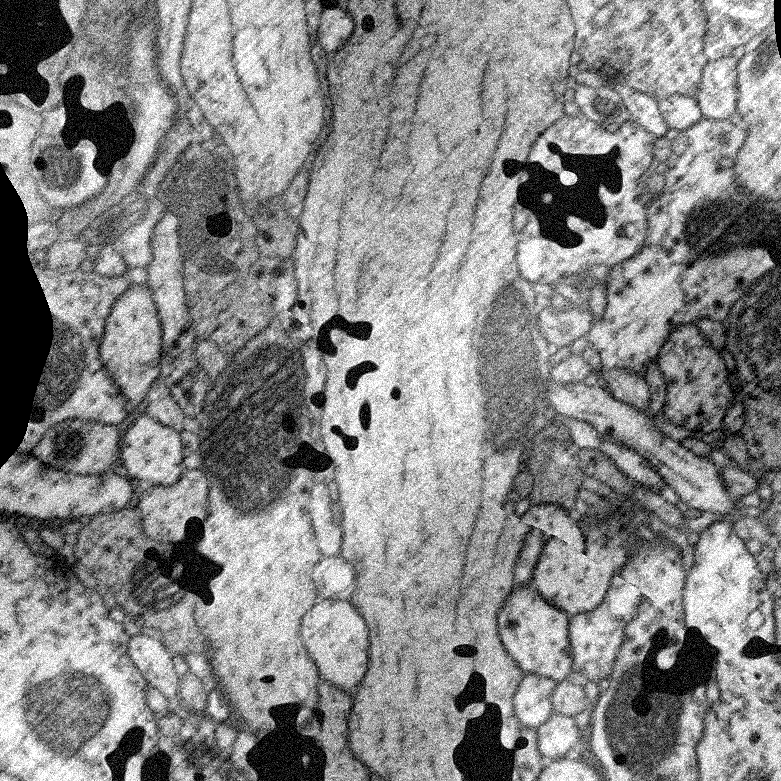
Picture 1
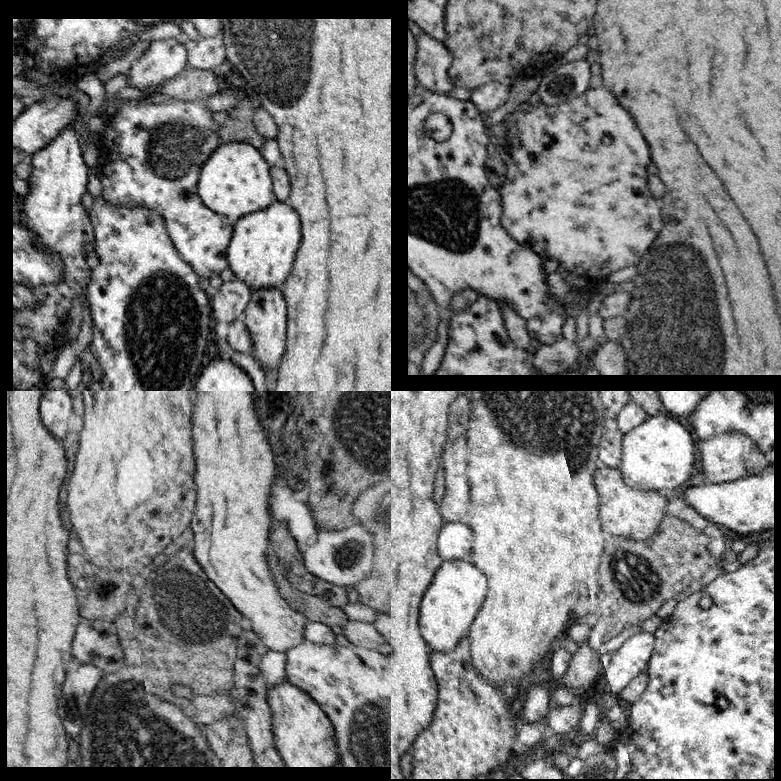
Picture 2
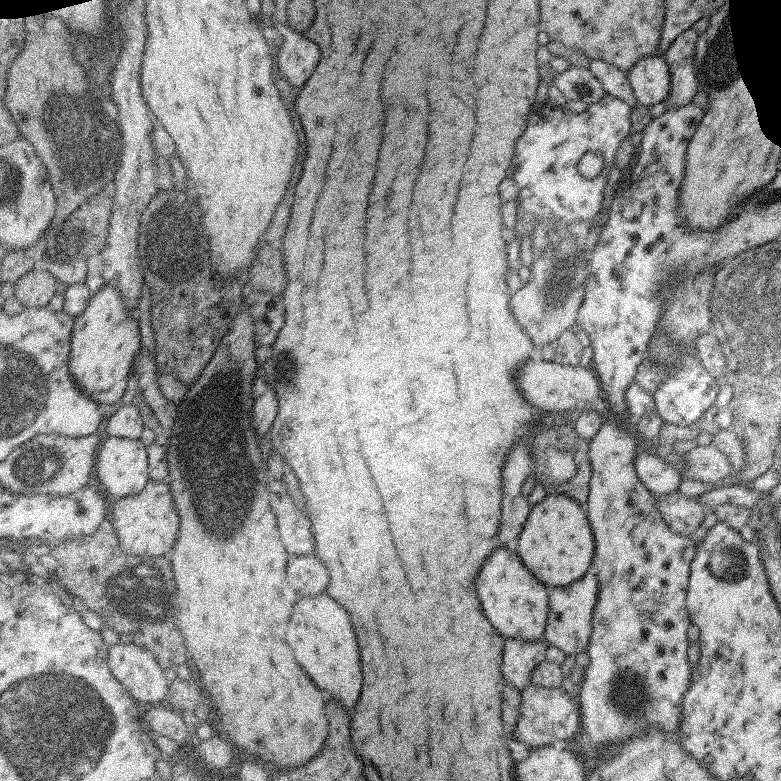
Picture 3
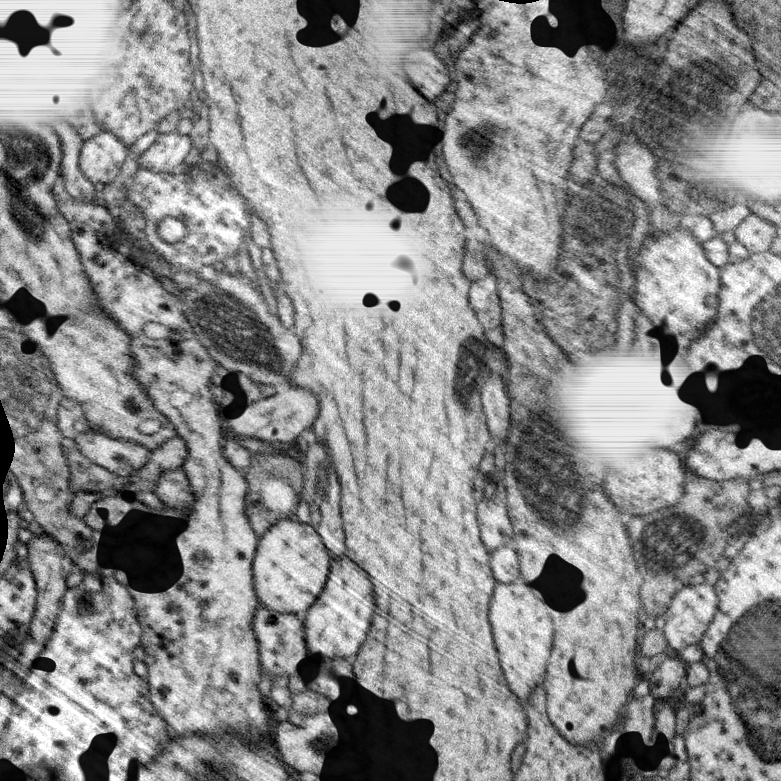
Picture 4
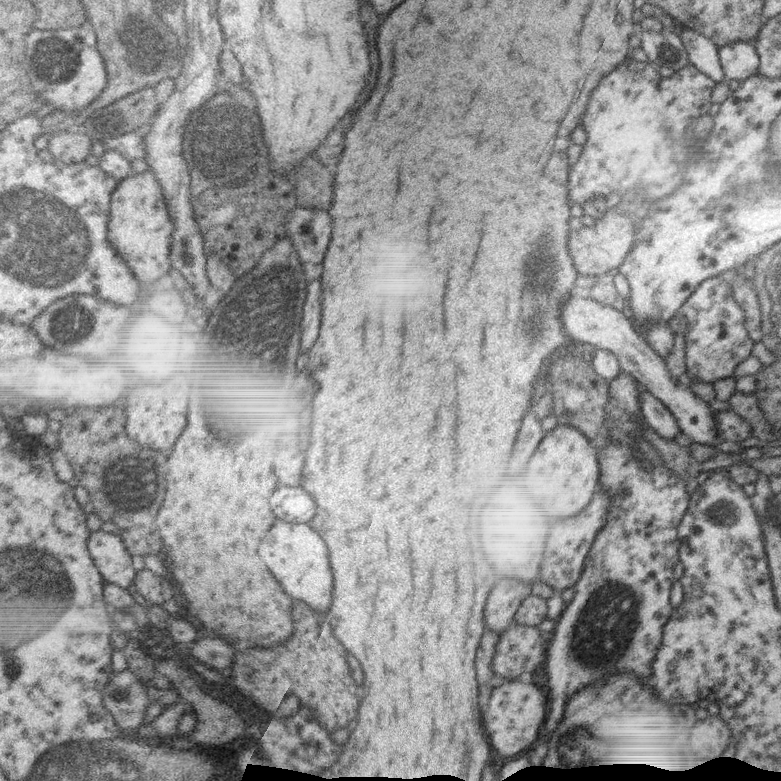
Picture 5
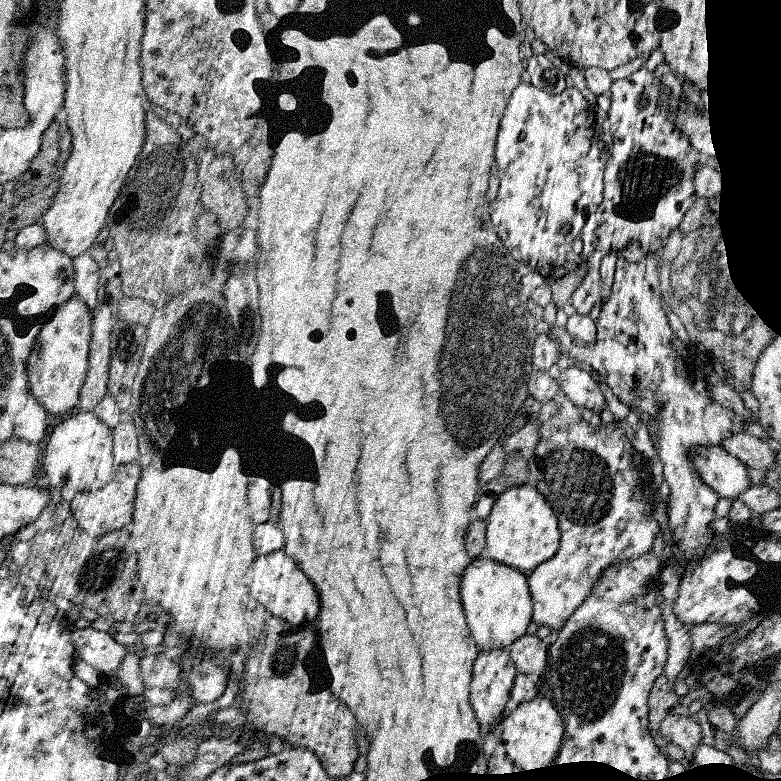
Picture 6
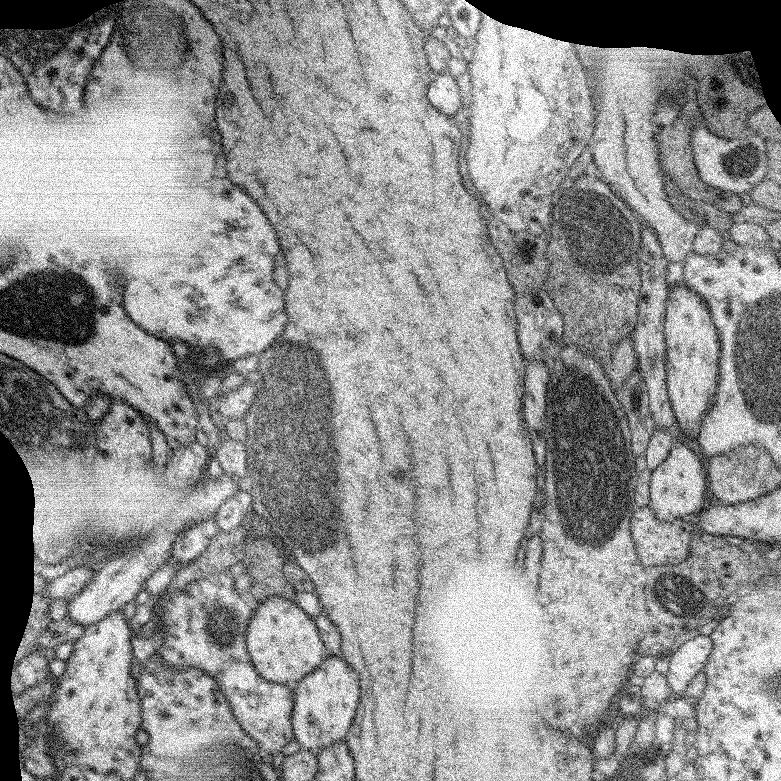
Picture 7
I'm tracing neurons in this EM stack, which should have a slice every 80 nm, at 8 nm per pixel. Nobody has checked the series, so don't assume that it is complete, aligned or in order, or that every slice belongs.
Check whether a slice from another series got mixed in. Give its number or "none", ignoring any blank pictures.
none

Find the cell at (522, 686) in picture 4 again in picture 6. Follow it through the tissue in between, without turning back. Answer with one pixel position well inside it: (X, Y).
(284, 589)

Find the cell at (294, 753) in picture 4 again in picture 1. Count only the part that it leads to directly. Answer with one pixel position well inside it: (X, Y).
(559, 734)

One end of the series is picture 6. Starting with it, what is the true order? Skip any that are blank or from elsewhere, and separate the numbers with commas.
6, 2, 7, 1, 5, 3, 4

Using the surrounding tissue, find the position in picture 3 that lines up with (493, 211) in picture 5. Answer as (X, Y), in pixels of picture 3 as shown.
(446, 258)

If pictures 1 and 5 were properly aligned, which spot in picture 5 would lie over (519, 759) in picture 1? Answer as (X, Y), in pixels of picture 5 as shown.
(478, 672)

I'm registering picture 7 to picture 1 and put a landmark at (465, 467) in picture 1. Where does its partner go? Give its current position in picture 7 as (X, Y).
(351, 554)

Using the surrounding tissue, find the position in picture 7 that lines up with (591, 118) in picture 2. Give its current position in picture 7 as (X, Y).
(215, 204)

